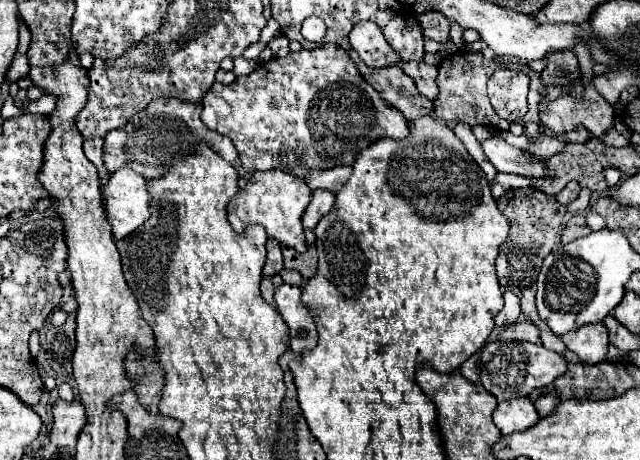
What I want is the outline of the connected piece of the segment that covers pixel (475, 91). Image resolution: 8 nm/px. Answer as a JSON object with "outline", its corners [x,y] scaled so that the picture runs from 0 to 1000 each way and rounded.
{"outline":[[[711,113],[686,139],[686,165],[683,165],[683,187],[686,187],[686,209],[677,222],[680,226],[680,248],[698,265],[730,265],[730,270],[770,270],[780,274],[780,252],[767,243],[767,222],[761,209],[761,178],[780,141],[773,130],[763,130],[753,124],[748,113]]]}

